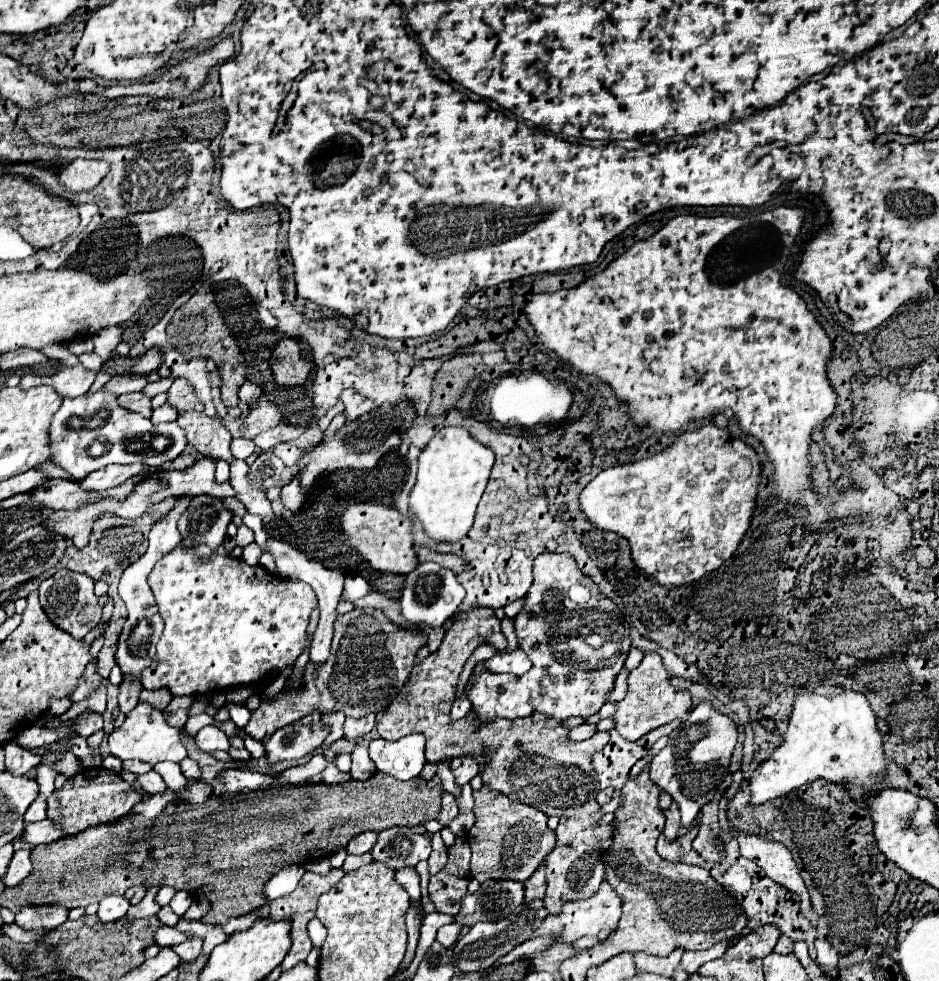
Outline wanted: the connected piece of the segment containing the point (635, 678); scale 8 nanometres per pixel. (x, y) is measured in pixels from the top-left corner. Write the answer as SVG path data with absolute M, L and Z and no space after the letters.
M645 654L641 664L629 672L627 684L629 684L627 694L623 700L617 702L617 710L613 714L613 720L615 720L615 730L629 742L639 740L643 734L679 718L691 710L689 692L673 688L669 684L669 674L665 672L665 668L661 664L659 654Z

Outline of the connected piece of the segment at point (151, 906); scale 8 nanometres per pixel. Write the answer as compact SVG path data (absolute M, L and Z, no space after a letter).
M157 886L149 888L145 898L137 904L137 906L131 906L129 912L125 914L123 920L137 920L137 918L145 918L145 916L153 916L159 912L159 904L155 904L155 894L157 894Z

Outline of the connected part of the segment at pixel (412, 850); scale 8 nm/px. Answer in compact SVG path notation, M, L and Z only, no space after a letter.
M405 826L389 828L379 834L371 854L375 862L383 862L389 868L401 870L405 866L415 866L417 862L427 860L431 854L431 840L411 832Z

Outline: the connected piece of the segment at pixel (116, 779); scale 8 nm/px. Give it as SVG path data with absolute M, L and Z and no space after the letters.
M91 768L91 770L77 772L73 778L65 782L63 788L55 790L47 798L47 818L53 820L55 824L61 824L65 836L73 836L83 832L89 826L97 826L121 818L137 802L139 802L137 792L119 774L109 772L105 768Z

